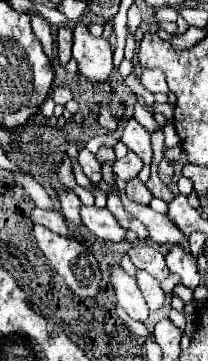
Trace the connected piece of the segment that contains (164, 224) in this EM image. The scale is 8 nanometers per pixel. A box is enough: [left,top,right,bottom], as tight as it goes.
[118,191,188,249]

